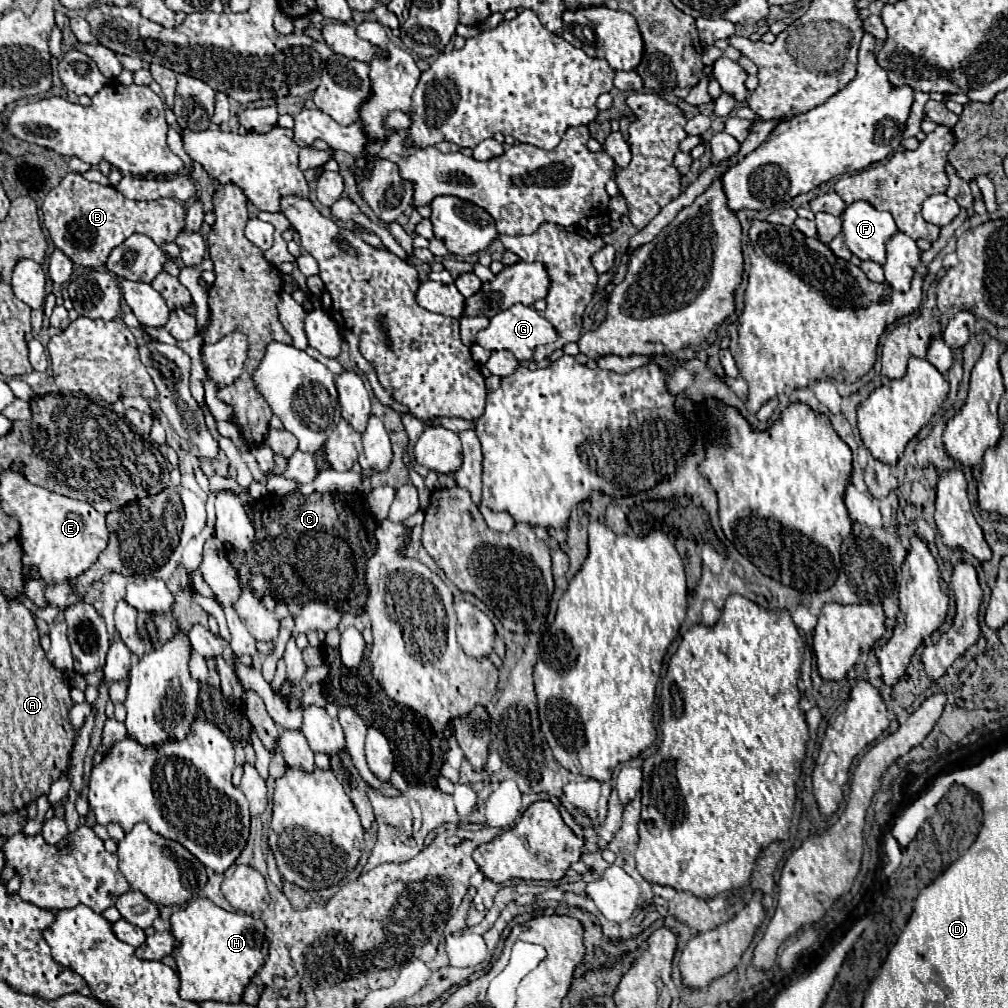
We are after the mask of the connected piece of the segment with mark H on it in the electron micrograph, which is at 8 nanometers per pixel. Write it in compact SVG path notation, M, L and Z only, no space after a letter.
M197 898L171 916L171 932L181 942L173 956L177 960L177 972L181 978L181 998L191 1002L231 1002L239 1004L245 986L265 964L267 938L265 924L249 914L227 912L215 906L209 898Z

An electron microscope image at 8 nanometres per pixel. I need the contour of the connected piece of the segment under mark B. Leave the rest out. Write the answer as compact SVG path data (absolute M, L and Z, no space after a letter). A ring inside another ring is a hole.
M69 172L59 186L55 186L43 200L43 220L53 244L73 262L87 268L99 268L115 246L125 242L131 234L149 236L157 246L175 242L183 228L185 208L179 200L159 198L153 202L137 202L125 198L113 186L87 182L81 174Z

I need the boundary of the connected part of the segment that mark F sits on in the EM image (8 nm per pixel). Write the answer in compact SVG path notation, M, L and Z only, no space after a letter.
M853 202L841 218L847 248L861 260L885 264L885 244L899 232L893 216L877 210L869 202Z

